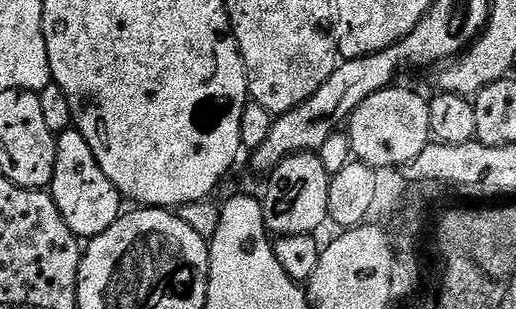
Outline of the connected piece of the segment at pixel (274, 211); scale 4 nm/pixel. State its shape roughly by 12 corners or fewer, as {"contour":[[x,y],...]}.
{"contour":[[317,152],[293,153],[269,174],[267,230],[317,234],[331,176]]}

